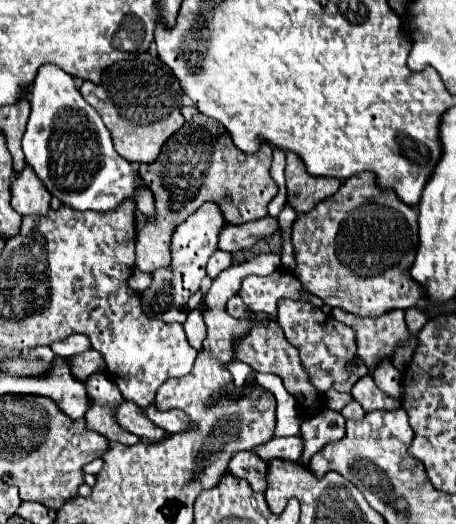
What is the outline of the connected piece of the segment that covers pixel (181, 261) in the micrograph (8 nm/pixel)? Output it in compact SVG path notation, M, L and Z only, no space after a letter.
M212 202L202 204L192 216L188 216L188 220L176 226L176 232L172 234L172 264L168 268L158 268L152 274L150 288L140 294L146 316L180 324L186 320L186 302L200 288L200 280L206 276L208 258L218 250L218 238L224 226L224 214L220 206Z

